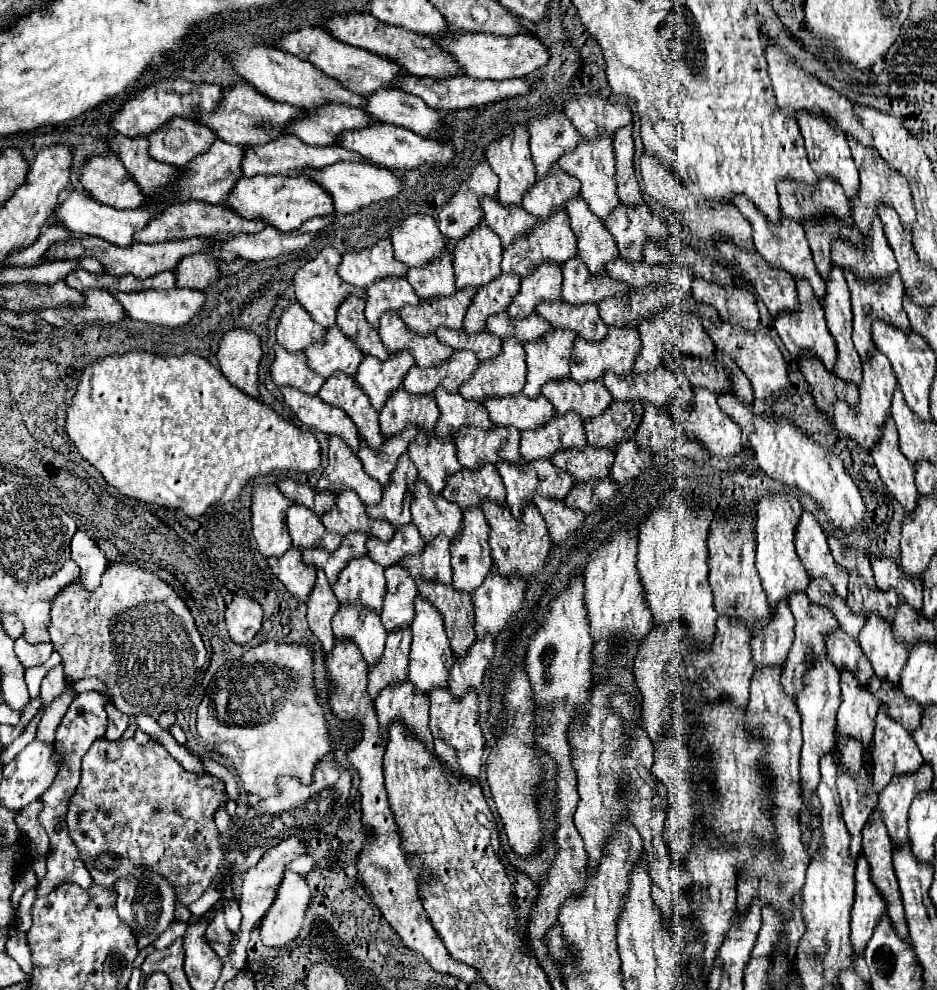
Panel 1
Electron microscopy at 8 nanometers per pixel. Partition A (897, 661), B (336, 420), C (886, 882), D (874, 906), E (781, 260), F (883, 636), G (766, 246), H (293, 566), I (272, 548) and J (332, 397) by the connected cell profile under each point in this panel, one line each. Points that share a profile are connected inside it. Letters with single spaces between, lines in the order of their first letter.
A F
B
C
D
E G
H
I
J

